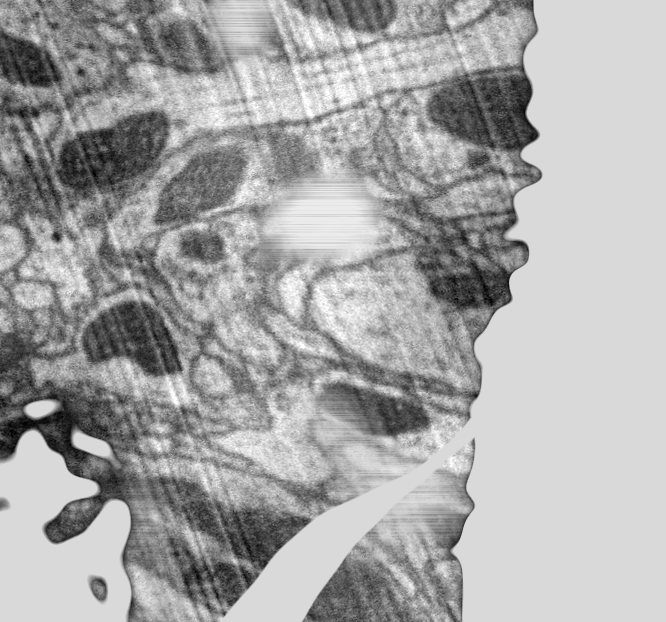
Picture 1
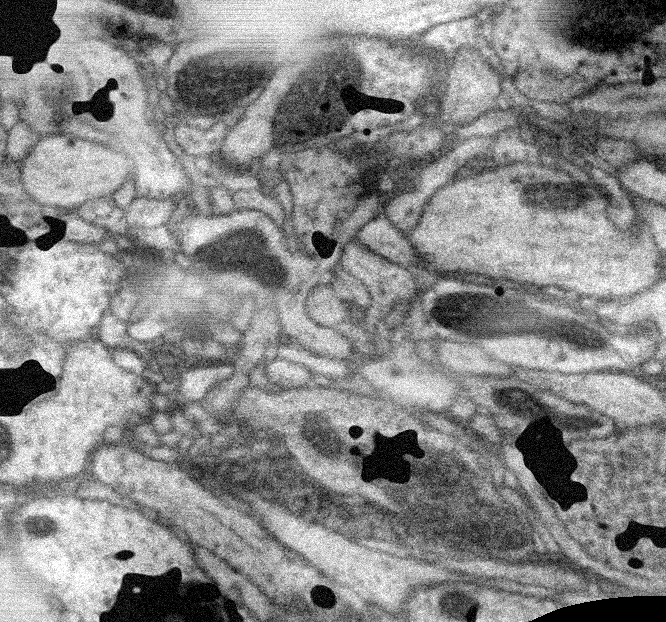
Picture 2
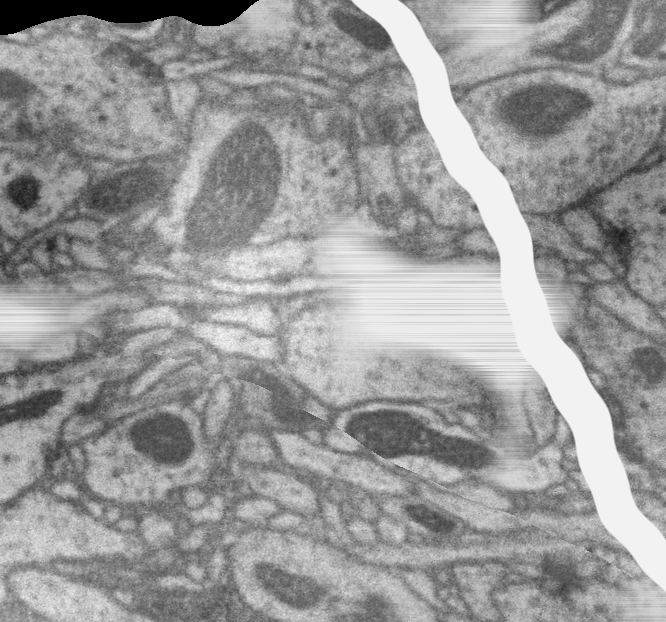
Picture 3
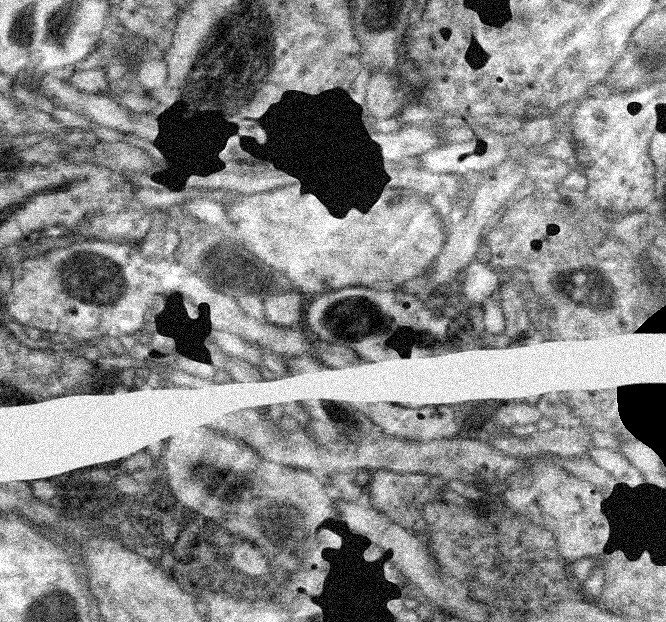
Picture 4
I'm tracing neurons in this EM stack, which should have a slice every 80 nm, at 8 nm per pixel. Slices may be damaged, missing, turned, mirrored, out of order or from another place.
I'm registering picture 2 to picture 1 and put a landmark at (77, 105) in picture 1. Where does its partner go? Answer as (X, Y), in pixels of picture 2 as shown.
(186, 30)

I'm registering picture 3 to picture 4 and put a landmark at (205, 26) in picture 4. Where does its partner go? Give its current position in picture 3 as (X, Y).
(210, 144)

